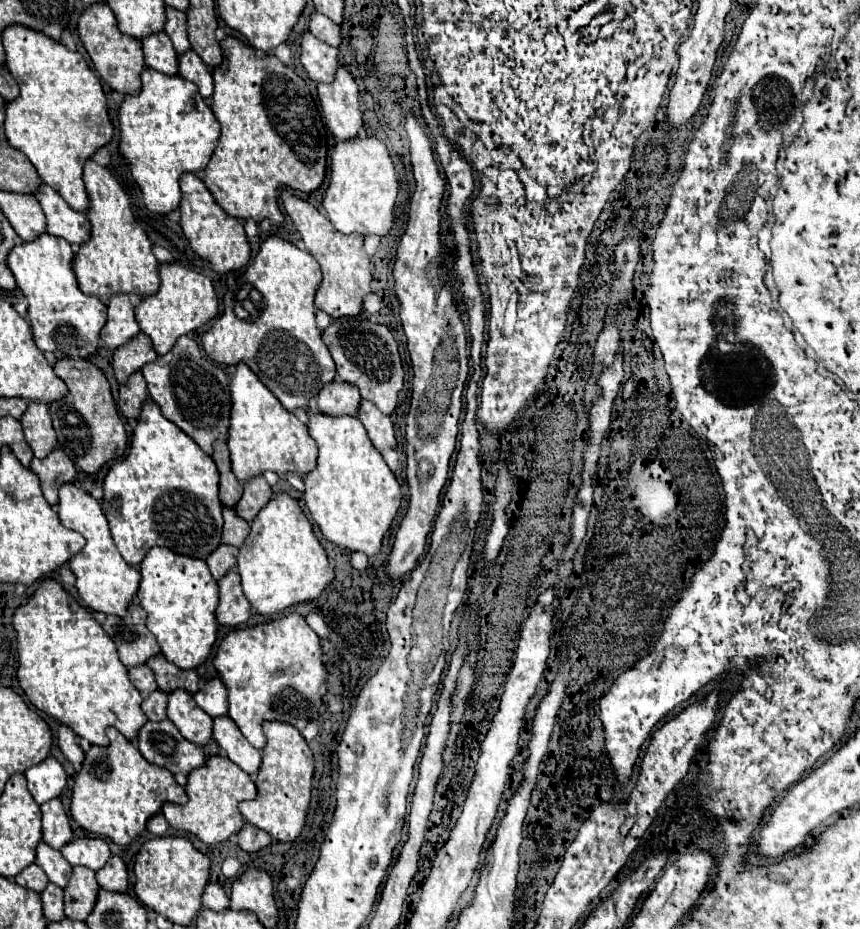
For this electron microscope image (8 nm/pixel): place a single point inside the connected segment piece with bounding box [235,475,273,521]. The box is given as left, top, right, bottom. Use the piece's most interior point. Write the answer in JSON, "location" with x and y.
{"location":[256,492]}

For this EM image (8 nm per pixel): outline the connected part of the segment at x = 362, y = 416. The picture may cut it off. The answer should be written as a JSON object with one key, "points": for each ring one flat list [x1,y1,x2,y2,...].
{"points":[[361,399,359,403,359,411,357,411,357,419,363,423,371,443,383,451,387,447,395,447,395,433,393,433,393,423,389,419,389,415,383,415,371,401]]}

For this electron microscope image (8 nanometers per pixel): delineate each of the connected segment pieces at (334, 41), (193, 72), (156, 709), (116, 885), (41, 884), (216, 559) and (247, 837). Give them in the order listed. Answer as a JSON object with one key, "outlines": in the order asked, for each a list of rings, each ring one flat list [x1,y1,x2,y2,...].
{"outlines":[[[317,11,311,13,309,31,311,31,317,39,321,39,321,41,325,41,325,43,329,43,329,45,333,45,333,47,337,47,339,41,341,41,339,25,333,23,329,17,323,17,323,15,317,13]],[[193,49,179,55,179,75,183,75,187,81,193,81,205,99,211,97,213,93,211,69,199,59,199,55]],[[159,689,151,691,149,695,143,697,141,709,143,709,143,713,151,721,163,721,163,719,167,719,167,713,165,713,165,709,167,709,167,695,163,691,159,691]],[[111,855,107,865,97,871,97,881,103,889,111,891,125,891,127,889,127,867,121,857]],[[33,863,33,865,29,865,27,869,23,869,23,871,15,877,15,883,19,883,19,885,25,887,25,889,33,889,33,891,41,893,41,891,45,889,45,885,49,883,49,879,47,879,47,875,43,873,43,869]],[[221,543,221,545,207,557,207,567,209,567,211,575,213,575,215,579,223,577,223,573,227,573,227,569,231,569,231,567,235,565,235,555,237,555,237,547]],[[245,823,241,827,241,831,237,833,237,841,239,841,239,847,243,851,253,853,253,851,259,851,265,845,269,845,271,843,271,837,263,829,259,829,259,827,251,825,251,823]]]}

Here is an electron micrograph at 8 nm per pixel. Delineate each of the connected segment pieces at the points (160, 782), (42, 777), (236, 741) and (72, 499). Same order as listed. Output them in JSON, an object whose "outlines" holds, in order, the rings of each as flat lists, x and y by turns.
{"outlines":[[[107,727,107,737,107,747,91,745,89,751,85,751,81,771,75,775,71,817,79,827,91,833,111,837,117,845,129,845,145,829,147,819,161,811,165,801,185,803,187,795,173,779,173,773,145,761,139,749,115,727]],[[47,757,41,763,29,767,25,771,27,787,33,799,41,805,43,801,49,801,53,797,59,797,59,793,65,787,65,769,55,757]],[[227,715,213,719,213,739,217,745,227,753,227,757,237,763,241,769,245,769,249,775,259,771,261,765,261,751,255,749,239,731,235,721,231,721]],[[65,483,59,489,57,513,59,513,59,519,65,527,81,533,87,541,85,547,69,559,69,567,77,577,75,587,77,587,83,603,89,609,95,609,95,611,101,611,107,615,127,613,127,605,139,589,141,575,139,575,139,569,127,565,125,559,121,557,121,553,117,551,117,547,111,539,111,533,109,533,107,519,101,511,97,499,91,497,87,491,79,489,75,483]]]}

